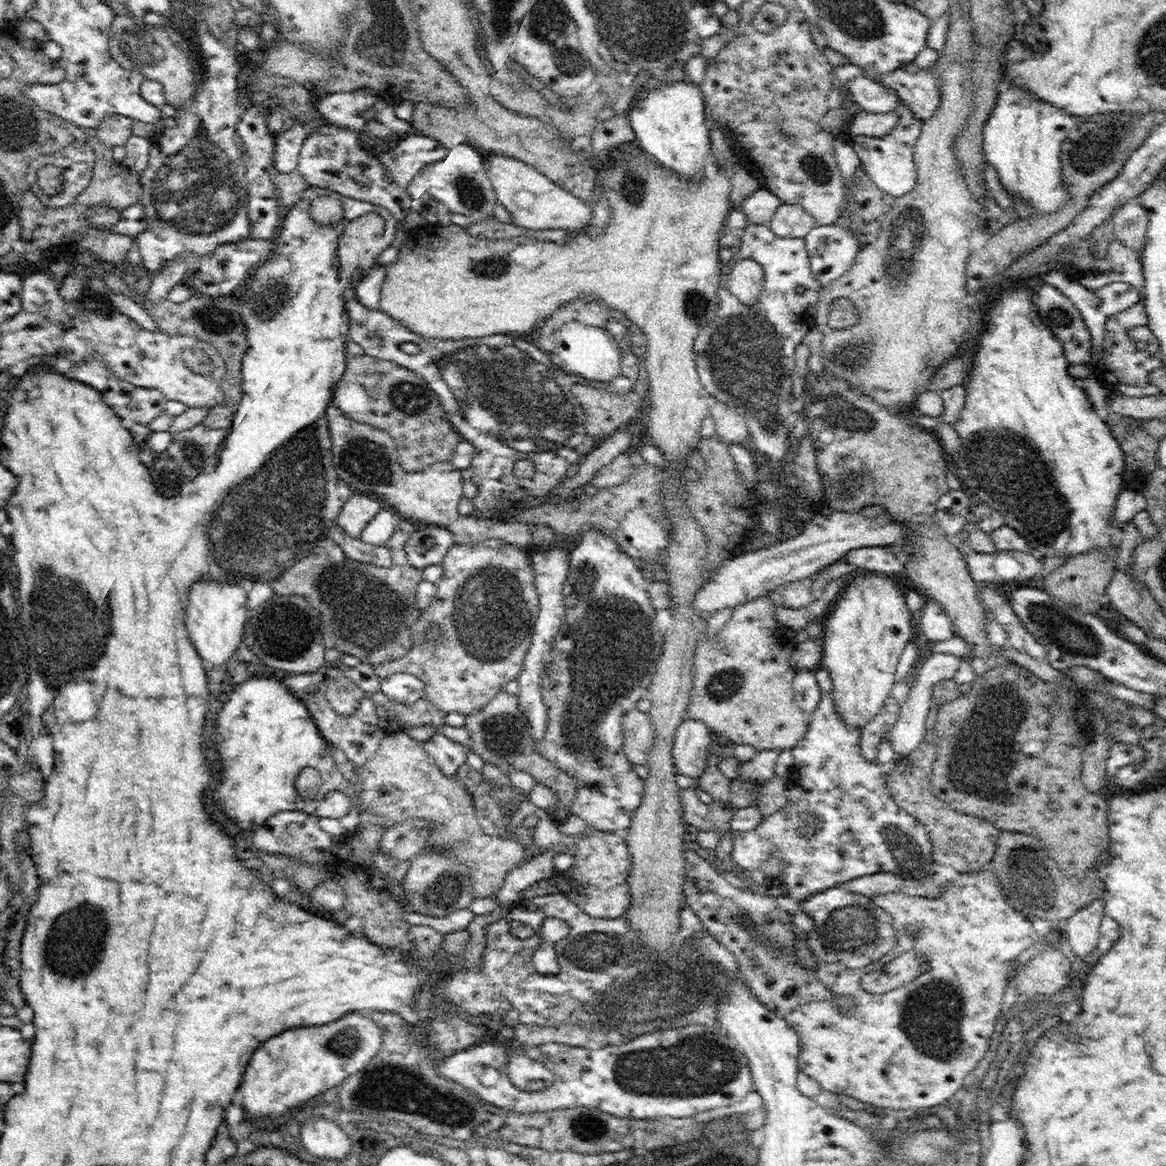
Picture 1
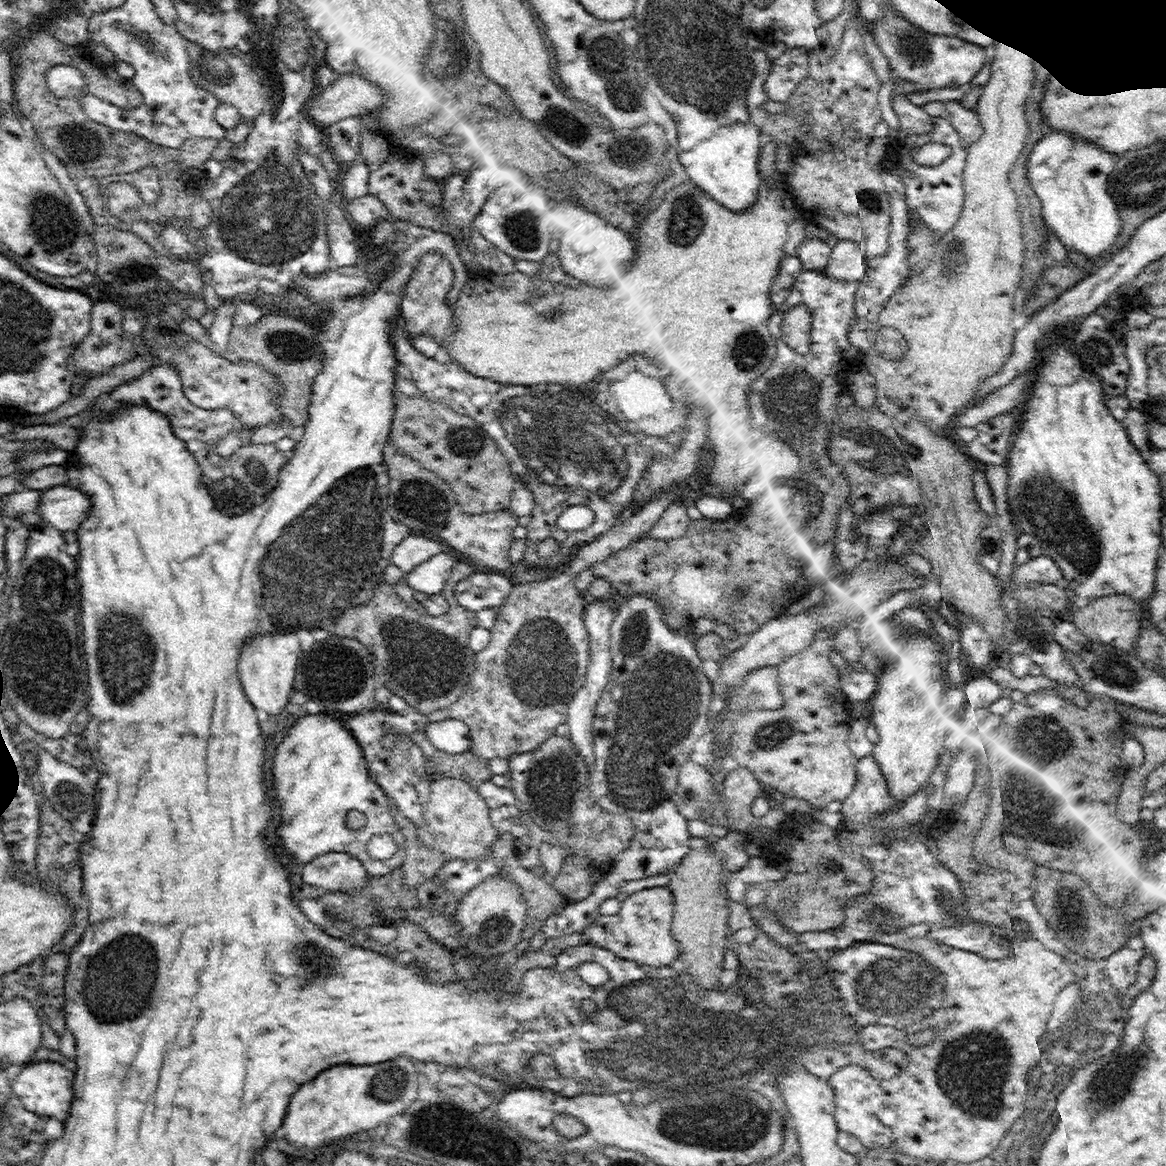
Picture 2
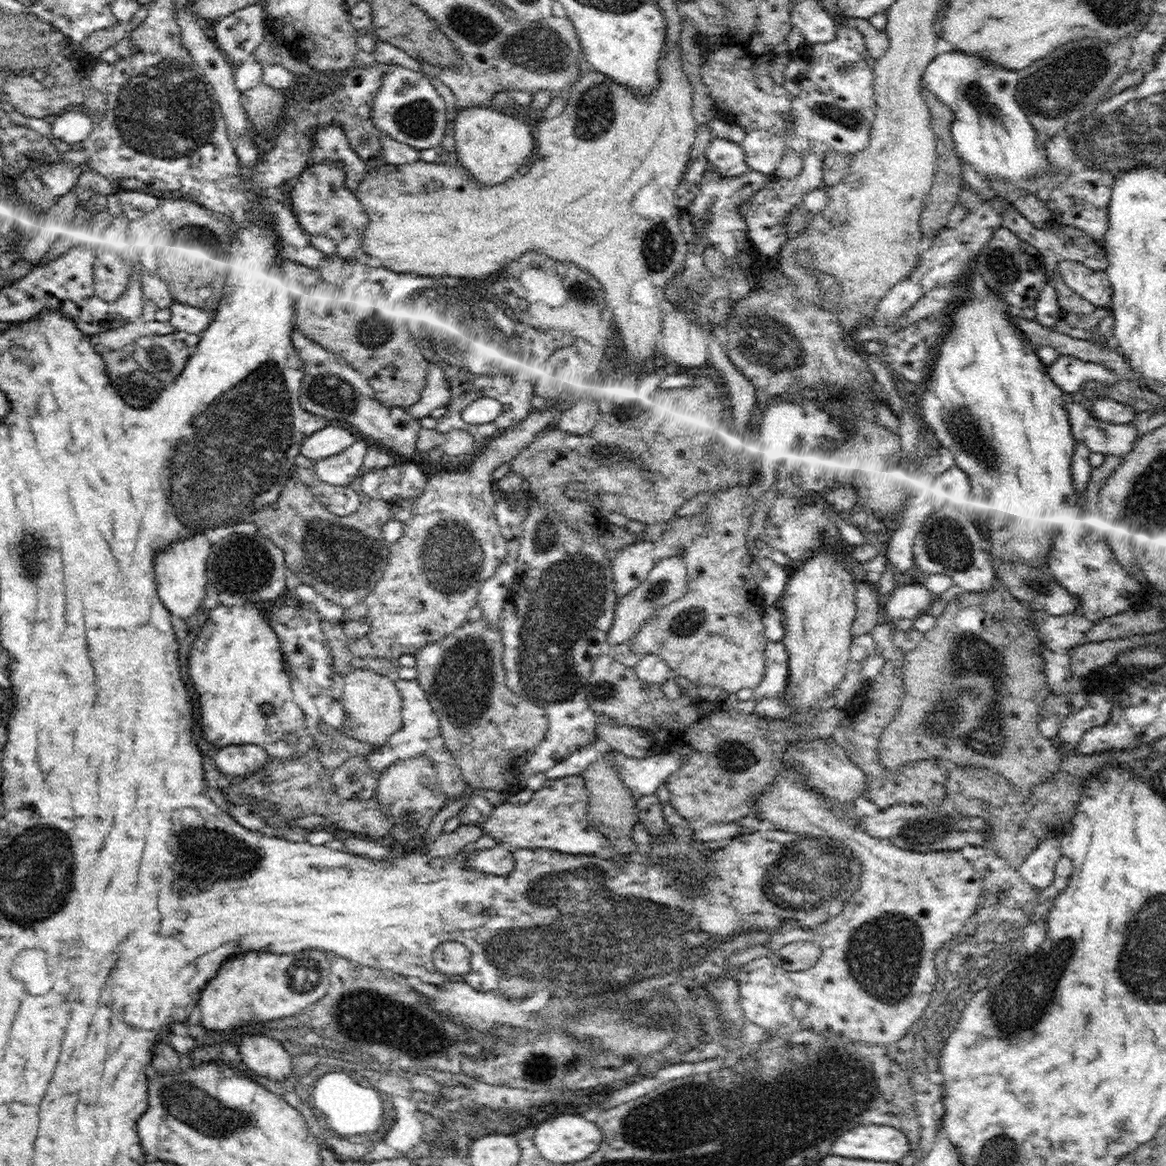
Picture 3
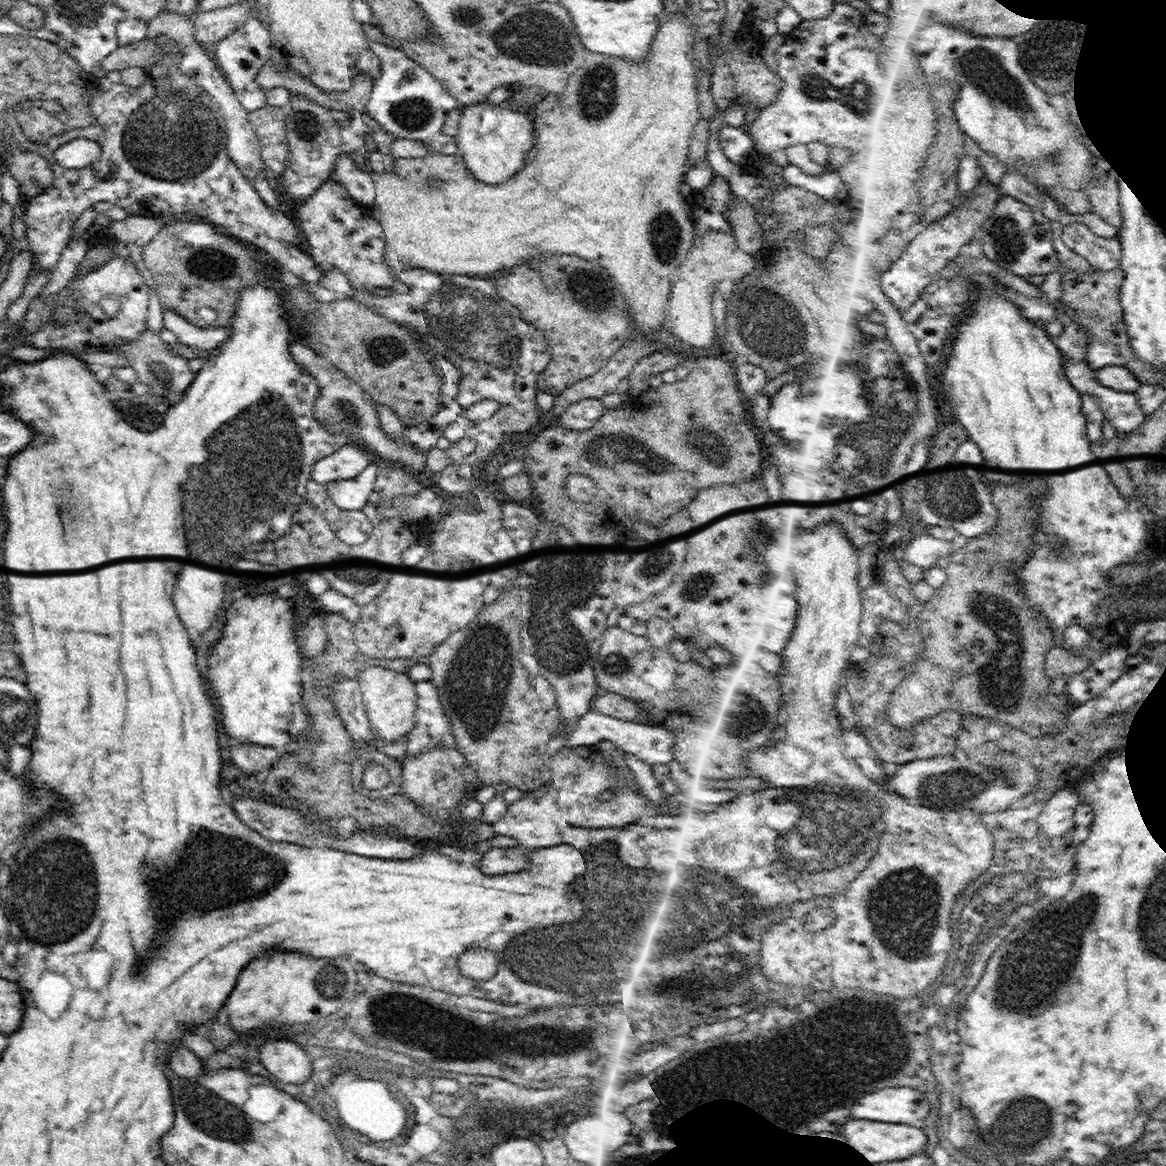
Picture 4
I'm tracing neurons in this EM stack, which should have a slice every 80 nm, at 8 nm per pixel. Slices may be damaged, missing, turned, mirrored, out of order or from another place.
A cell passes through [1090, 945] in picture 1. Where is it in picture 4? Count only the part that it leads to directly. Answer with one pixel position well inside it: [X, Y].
[1057, 819]

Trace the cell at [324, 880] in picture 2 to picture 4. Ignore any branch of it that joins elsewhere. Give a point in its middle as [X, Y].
[252, 760]

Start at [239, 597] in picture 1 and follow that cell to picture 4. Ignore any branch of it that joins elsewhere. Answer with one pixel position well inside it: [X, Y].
[200, 591]

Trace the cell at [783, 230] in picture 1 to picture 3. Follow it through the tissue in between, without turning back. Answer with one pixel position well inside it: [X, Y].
[833, 106]

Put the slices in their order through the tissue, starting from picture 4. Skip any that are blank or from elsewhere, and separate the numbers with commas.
4, 3, 2, 1

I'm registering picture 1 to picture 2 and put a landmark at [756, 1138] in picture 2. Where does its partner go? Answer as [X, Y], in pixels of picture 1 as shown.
[715, 1085]

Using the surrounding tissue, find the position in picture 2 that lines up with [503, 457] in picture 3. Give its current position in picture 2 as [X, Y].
[593, 564]

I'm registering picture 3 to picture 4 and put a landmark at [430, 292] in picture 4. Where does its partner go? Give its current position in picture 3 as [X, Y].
[422, 296]

